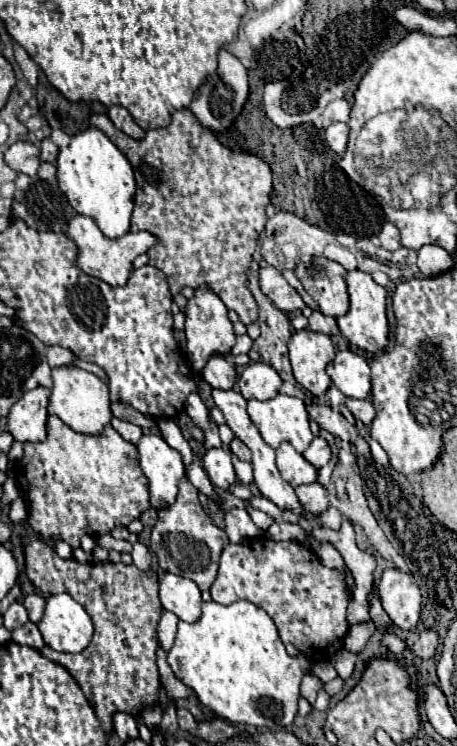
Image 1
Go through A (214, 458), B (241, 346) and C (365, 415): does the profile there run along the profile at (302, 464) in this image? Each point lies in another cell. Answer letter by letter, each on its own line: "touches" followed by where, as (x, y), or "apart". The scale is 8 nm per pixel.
A: apart
B: apart
C: apart

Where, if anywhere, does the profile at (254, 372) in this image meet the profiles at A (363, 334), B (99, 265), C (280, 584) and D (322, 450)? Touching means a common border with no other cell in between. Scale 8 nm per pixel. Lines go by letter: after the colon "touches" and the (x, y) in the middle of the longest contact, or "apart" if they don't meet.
A: apart
B: apart
C: apart
D: apart

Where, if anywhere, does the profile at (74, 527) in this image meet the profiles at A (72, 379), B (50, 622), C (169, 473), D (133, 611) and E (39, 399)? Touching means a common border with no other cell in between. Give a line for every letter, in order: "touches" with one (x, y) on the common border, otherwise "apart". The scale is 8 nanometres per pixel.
A: touches (74, 429)
B: apart
C: touches (143, 473)
D: touches (42, 538)
E: touches (46, 433)

